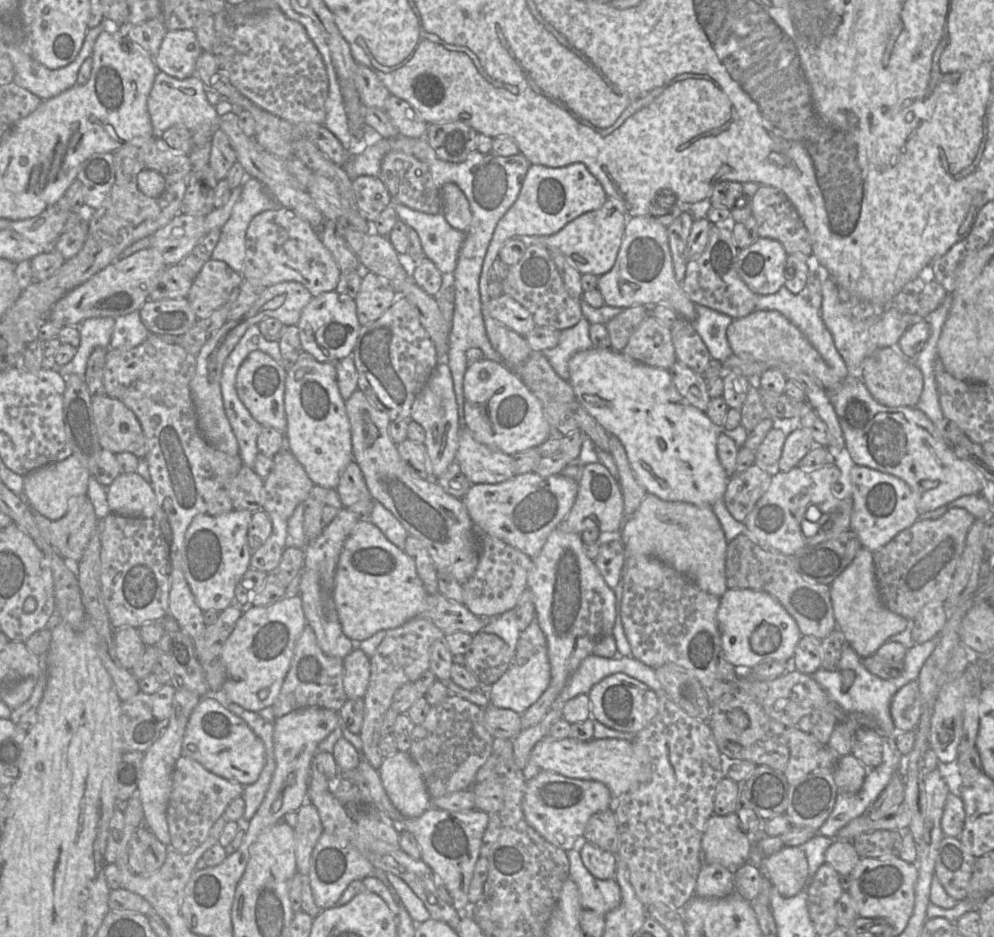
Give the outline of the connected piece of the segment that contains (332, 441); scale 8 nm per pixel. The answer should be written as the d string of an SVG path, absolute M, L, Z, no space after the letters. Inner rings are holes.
M302 352L295 364L286 371L284 410L287 419L286 448L300 462L315 486L336 489L344 469L353 461L350 422L345 401L340 395L334 363L318 362Z

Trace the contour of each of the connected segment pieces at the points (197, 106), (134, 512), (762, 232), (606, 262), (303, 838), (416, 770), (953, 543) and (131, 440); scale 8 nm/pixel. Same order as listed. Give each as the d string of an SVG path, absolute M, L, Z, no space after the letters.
M158 71L148 96L147 108L155 134L161 134L173 126L182 126L190 131L202 126L216 128L219 118L215 106L207 100L206 87L197 75L180 80Z
M137 472L120 474L107 488L107 503L112 513L153 518L156 495L151 484Z
M762 185L751 197L752 216L756 220L758 235L779 241L788 254L799 254L812 257L812 245L809 232L797 210L786 195L779 189Z
M607 198L604 205L594 211L584 213L569 222L563 229L557 232L554 235L543 236L543 237L514 237L520 238L525 243L526 246L530 244L539 244L545 247L548 251L557 251L562 253L572 264L573 266L583 275L583 274L593 274L598 277L609 272L615 264L618 251L620 249L625 226L627 223L628 217L624 214L622 204L613 198Z
M312 803L299 808L294 832L297 872L308 877L313 849L324 832L318 810Z
M397 751L384 758L377 771L388 797L403 816L419 817L431 807L422 771L409 753Z
M952 508L940 518L917 520L885 546L873 552L875 576L883 604L893 613L913 621L925 605L944 603L949 595L968 531L975 520L967 510Z
M92 396L91 406L100 446L114 454L130 452L144 458L147 443L139 420L122 401Z

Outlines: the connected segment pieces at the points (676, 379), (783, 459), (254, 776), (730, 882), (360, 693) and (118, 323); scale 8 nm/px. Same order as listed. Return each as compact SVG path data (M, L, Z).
M678 360L668 371L678 392L690 404L706 412L711 400L707 391L707 380Z
M801 425L787 434L777 470L788 472L798 466L800 461L815 446L811 432Z
M202 699L191 713L183 738L182 756L197 761L209 772L243 787L258 780L266 763L262 740L241 718L213 699Z
M719 863L702 864L695 894L703 898L723 898L735 890L734 874Z
M355 647L344 659L343 686L348 699L363 698L371 675L371 659Z
M139 311L114 318L115 324L109 349L134 348L149 336L149 331L140 319Z

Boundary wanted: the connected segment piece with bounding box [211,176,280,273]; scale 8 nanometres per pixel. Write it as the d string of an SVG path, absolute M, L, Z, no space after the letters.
M246 176L239 200L230 218L221 228L220 237L211 258L221 260L234 271L242 273L245 260L246 233L251 220L259 213L277 209L279 203L257 178Z

